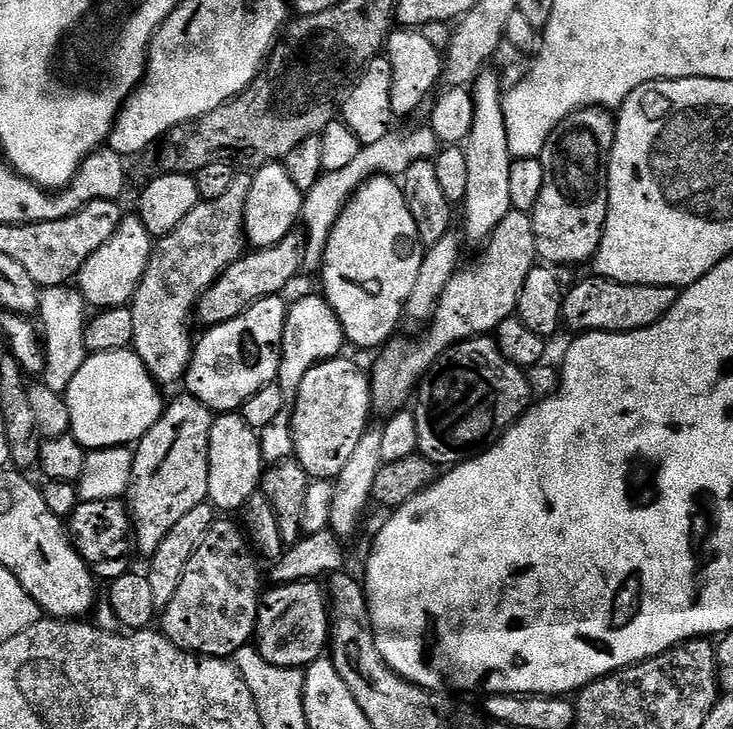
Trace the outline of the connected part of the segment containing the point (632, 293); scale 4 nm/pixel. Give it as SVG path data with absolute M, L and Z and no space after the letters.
M591 278L569 287L564 293L564 305L560 319L563 327L573 328L573 333L585 332L633 332L654 326L672 309L677 289L670 286L649 284L623 284L603 278Z

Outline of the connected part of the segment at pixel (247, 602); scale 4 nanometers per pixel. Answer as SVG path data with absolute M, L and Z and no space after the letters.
M232 518L217 519L216 524L210 526L210 534L202 538L202 546L194 550L194 558L190 558L190 566L186 566L186 574L182 574L182 583L178 586L170 606L162 609L158 620L159 631L163 632L170 642L187 652L201 656L232 658L236 651L248 646L256 634L256 619L262 595L260 567L261 561L253 552L243 527L237 521L235 524Z

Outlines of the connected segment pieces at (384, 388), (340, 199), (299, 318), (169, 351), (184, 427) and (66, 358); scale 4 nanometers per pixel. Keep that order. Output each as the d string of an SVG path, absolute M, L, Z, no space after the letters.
M515 210L509 212L508 216L502 218L500 225L493 230L483 248L484 253L481 254L480 260L474 261L469 268L461 267L450 278L449 284L437 300L431 319L427 321L428 333L421 340L393 338L379 349L378 355L380 357L377 358L376 365L370 368L372 410L377 417L380 415L380 418L387 418L393 416L395 412L405 411L409 407L418 385L432 369L432 363L450 345L461 344L463 340L471 340L473 336L495 333L496 327L506 317L515 313L518 294L522 294L522 282L526 282L526 274L530 274L530 270L537 267L538 264L531 215L527 212L517 212Z
M431 126L416 128L413 132L393 130L386 138L382 138L382 142L363 145L358 150L358 155L350 162L350 166L345 166L343 170L325 172L320 176L318 182L314 182L312 189L303 193L300 212L302 231L306 238L303 271L319 273L324 262L326 242L330 242L330 234L336 225L337 216L370 177L379 175L403 177L404 172L410 170L410 166L414 166L416 160L432 160L437 151L438 141Z
M323 295L304 296L296 305L293 303L288 309L284 327L284 354L280 357L280 369L276 375L285 401L295 401L298 386L311 368L323 360L337 359L343 353L340 352L343 348L346 348L344 331Z
M237 171L234 183L230 190L222 194L222 198L213 200L201 200L190 214L170 234L159 237L152 249L152 257L146 266L146 274L138 286L138 290L132 295L130 307L134 314L134 338L132 339L131 351L146 366L152 379L161 386L167 384L179 385L188 373L188 367L192 361L194 347L194 335L188 329L188 323L193 323L196 305L206 294L210 286L214 286L216 279L224 273L246 252L246 235L244 228L244 211L246 210L247 198L250 196L252 176L247 171Z
M181 394L169 403L154 426L135 445L132 481L126 493L136 537L136 551L151 558L162 538L194 506L208 500L208 451L214 413L198 398Z
M59 284L41 291L39 316L44 350L42 382L46 386L50 386L50 390L61 394L67 393L70 382L74 382L74 374L78 374L78 370L82 370L82 366L88 361L90 355L84 333L84 325L90 316L89 305L85 304L84 295L80 292L79 287Z

